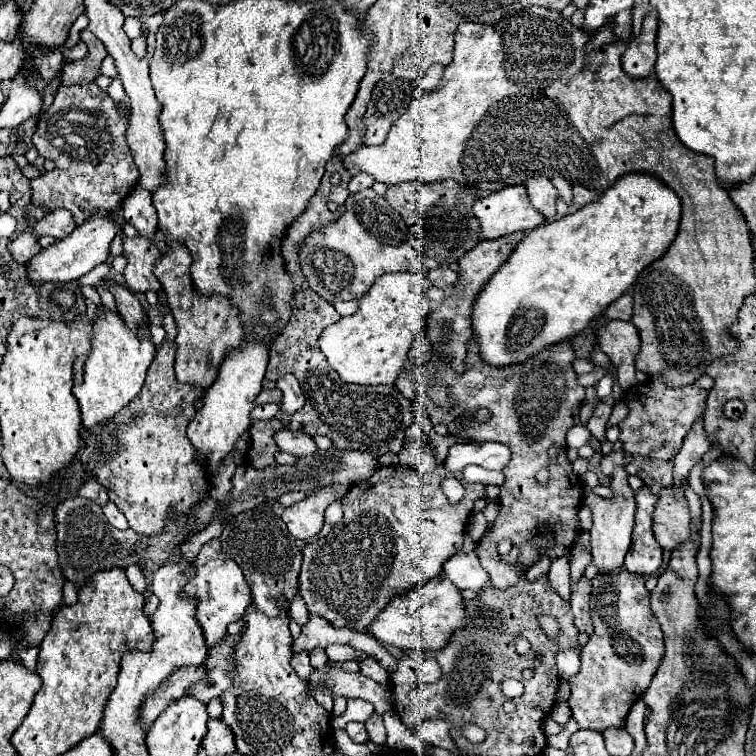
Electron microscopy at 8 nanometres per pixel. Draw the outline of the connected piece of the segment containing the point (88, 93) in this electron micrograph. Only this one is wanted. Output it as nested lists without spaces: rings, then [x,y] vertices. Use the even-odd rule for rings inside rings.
[[[95,83],[61,85],[57,89],[53,105],[43,113],[33,133],[33,145],[39,155],[55,161],[53,171],[43,171],[41,177],[31,181],[33,205],[45,205],[51,211],[67,207],[73,211],[77,225],[97,211],[105,213],[121,207],[139,179],[139,171],[135,171],[135,163],[131,163],[127,151],[125,111],[123,103],[113,101]],[[71,133],[83,135],[73,141]]]

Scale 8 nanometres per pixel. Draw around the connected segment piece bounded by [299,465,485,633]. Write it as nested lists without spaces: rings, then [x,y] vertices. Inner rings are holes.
[[[403,465],[377,467],[367,481],[355,483],[341,501],[343,521],[333,525],[327,537],[303,549],[301,595],[311,613],[323,615],[335,627],[367,633],[367,625],[381,613],[391,593],[409,591],[409,587],[437,577],[445,559],[463,547],[473,503],[485,499],[483,483],[467,483],[467,495],[459,503],[427,507],[425,499],[409,501],[401,481],[385,483],[385,479],[401,479],[401,469],[411,471]],[[385,541],[391,545],[385,545]]]

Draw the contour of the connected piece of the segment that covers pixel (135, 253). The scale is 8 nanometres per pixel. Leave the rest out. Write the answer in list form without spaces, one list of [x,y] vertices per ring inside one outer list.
[[[123,237],[123,257],[127,259],[125,267],[125,285],[135,293],[159,291],[161,283],[153,275],[155,261],[161,251],[155,243],[145,237]]]

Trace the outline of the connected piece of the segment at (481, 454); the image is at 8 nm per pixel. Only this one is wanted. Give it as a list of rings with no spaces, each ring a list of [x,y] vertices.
[[[461,443],[449,449],[445,467],[449,471],[463,471],[467,465],[485,469],[503,469],[511,459],[511,449],[503,443]]]

